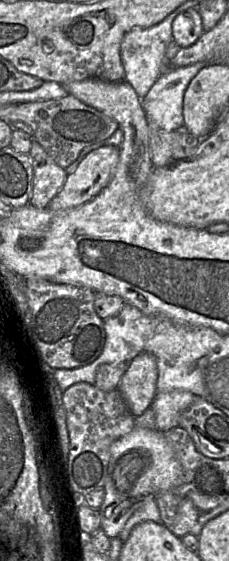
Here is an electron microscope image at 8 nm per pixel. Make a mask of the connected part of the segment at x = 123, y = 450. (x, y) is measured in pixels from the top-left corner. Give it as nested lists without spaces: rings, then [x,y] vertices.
[[[139,426],[110,446],[110,459],[103,489],[105,496],[99,508],[101,529],[109,538],[118,537],[127,520],[142,505],[149,495],[160,494],[178,487],[184,482],[184,475],[171,445],[158,429]]]

